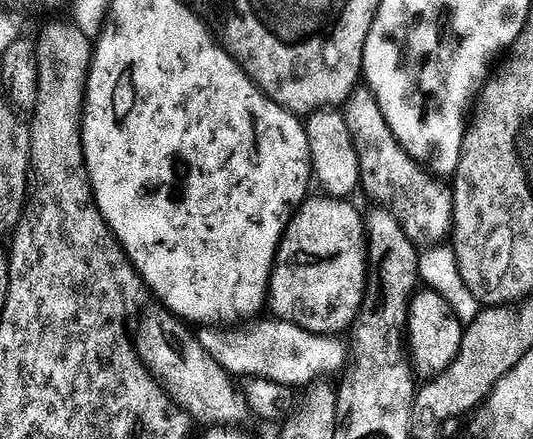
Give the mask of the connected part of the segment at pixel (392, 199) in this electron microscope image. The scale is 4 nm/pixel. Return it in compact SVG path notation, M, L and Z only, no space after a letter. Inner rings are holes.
M359 85L351 93L355 99L349 95L345 99L351 105L351 128L347 134L352 147L359 143L353 149L356 157L363 155L363 161L359 164L362 190L367 190L375 198L374 202L387 210L409 236L425 234L427 223L433 222L435 215L427 211L427 187L419 177L420 168L408 159L406 150L396 143L395 132L387 126L379 102L370 90Z

